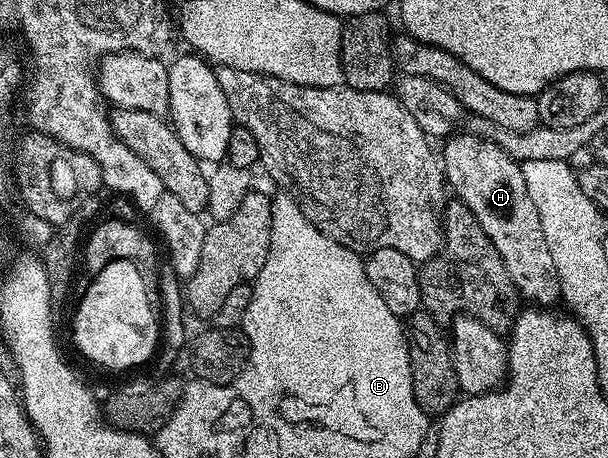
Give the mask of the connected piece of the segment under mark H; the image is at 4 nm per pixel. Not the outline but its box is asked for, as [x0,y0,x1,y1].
[440,134,564,309]

